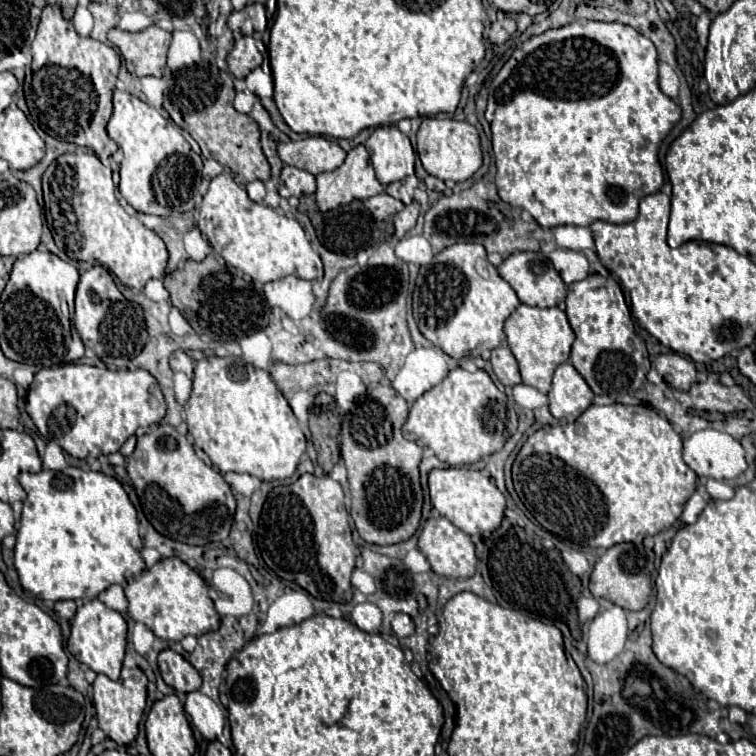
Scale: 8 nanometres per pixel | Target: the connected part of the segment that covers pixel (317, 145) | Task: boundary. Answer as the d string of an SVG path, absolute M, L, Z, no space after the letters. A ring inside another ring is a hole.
M306 137L302 141L278 143L278 155L286 165L318 175L340 167L346 157L346 151L332 139Z

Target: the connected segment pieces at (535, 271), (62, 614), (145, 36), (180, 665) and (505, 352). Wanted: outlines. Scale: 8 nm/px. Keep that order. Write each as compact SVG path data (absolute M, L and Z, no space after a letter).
M536 251L512 253L502 261L502 265L498 267L498 273L516 291L520 303L526 303L530 307L554 307L566 299L566 289L568 289L566 283L562 281L558 271L554 271L554 265L550 263L550 259L544 257L542 253L536 253Z
M56 601L54 603L54 611L60 619L70 621L76 615L76 603L74 601Z
M156 25L140 33L126 33L120 29L108 31L108 41L116 45L132 75L162 77L166 69L166 53L172 35Z
M172 649L160 651L158 669L160 669L164 683L174 687L176 691L190 693L190 691L200 689L200 685L202 685L198 671L180 653L176 653Z
M500 345L492 351L492 357L490 357L490 363L492 363L492 369L498 377L498 381L502 385L518 385L520 383L520 371L518 371L518 363L512 355L512 351L506 347L506 345Z

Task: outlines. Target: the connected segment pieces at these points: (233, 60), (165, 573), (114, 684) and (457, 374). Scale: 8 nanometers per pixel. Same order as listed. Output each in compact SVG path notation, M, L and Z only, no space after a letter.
M238 37L226 61L228 61L230 73L236 79L244 79L252 69L256 69L262 63L262 55L256 49L256 43L252 37Z
M178 557L160 559L138 579L130 581L124 591L130 603L128 615L134 621L146 623L146 627L150 627L154 635L164 641L180 641L186 635L198 637L206 631L218 629L220 625L220 615L214 609L204 579Z
M134 667L134 669L122 669L122 675L118 681L110 681L106 675L98 675L92 683L92 703L96 707L96 719L100 729L106 737L110 737L118 745L128 745L138 735L138 725L146 707L146 687L148 679L146 675Z
M452 369L448 377L418 397L402 427L406 439L430 447L436 457L448 465L472 465L482 457L500 451L506 443L508 401L482 369L470 373Z

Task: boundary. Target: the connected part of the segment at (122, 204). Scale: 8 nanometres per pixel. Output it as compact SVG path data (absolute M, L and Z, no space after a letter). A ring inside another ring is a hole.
M77 145L76 151L82 151L82 153L70 153L70 155L66 155L66 161L74 169L76 189L80 193L80 205L74 207L74 213L78 217L78 231L84 237L82 259L84 261L94 259L94 261L102 263L124 285L128 285L128 287L132 287L132 291L136 289L136 293L144 295L140 291L144 289L148 279L164 277L168 251L166 251L166 245L162 243L162 239L154 231L144 227L142 222L147 222L147 215L138 213L120 194L118 171L123 159L122 151L118 148L116 153L109 157L111 166L108 163L106 167L104 167L105 164L102 165L98 155L92 149ZM114 174L118 174L119 180L114 179Z

